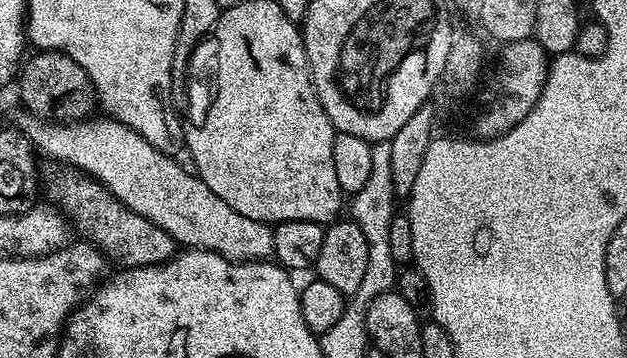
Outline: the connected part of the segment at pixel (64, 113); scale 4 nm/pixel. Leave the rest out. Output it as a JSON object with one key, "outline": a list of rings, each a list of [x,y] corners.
{"outline":[[[37,50],[31,54],[24,59],[19,70],[24,109],[42,120],[79,122],[88,119],[98,100],[87,72],[83,72],[83,68],[79,68],[79,64],[62,50]]]}

